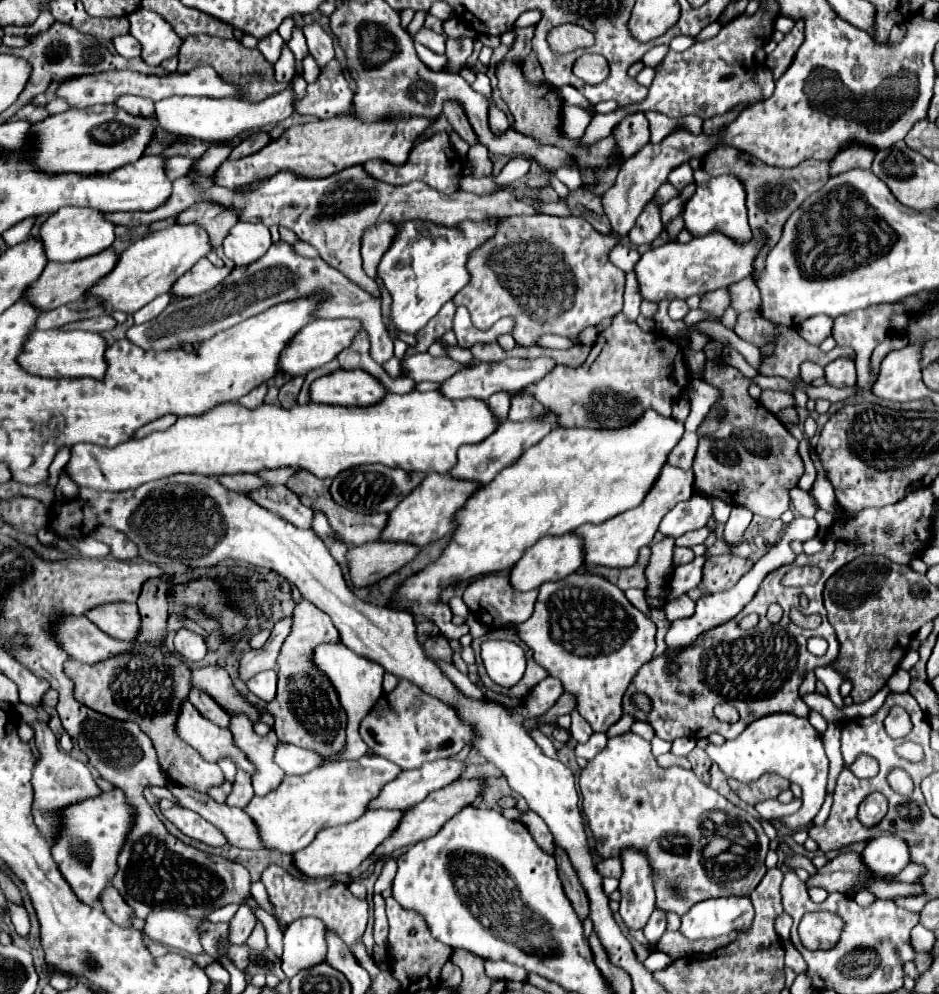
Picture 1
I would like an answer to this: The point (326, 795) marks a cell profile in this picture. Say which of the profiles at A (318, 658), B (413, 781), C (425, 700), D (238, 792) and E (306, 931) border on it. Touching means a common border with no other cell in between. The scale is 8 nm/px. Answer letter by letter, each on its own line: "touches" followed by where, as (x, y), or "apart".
A: touches (347, 759)
B: touches (380, 788)
C: touches (387, 759)
D: touches (249, 801)
E: apart

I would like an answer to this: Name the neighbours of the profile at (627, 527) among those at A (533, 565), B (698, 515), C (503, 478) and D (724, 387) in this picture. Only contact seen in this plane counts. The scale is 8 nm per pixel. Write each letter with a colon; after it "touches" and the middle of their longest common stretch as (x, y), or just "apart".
A: touches (582, 546)
B: touches (672, 508)
C: touches (628, 508)
D: touches (693, 481)

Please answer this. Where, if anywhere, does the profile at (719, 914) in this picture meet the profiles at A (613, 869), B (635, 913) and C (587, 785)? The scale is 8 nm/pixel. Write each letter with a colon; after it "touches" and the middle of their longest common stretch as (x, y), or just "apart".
A: apart
B: apart
C: touches (714, 897)

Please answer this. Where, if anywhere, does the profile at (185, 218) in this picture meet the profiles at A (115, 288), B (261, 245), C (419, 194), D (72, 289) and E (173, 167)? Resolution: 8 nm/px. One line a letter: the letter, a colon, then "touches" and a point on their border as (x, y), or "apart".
A: touches (199, 226)
B: touches (229, 231)
C: touches (211, 203)
D: apart
E: apart

